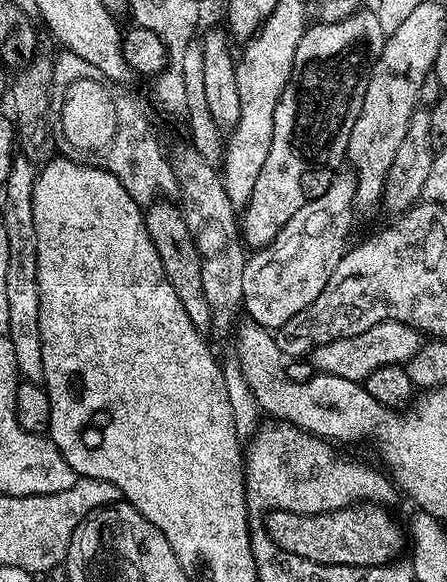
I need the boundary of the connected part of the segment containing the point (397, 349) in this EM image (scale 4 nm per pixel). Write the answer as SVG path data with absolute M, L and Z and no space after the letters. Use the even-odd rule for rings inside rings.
M383 322L374 324L374 328L366 332L358 332L358 336L334 340L315 347L310 355L310 361L319 373L342 376L346 380L363 383L364 378L370 376L370 372L374 372L376 368L408 363L422 349L420 341L422 335L413 326L401 322Z

